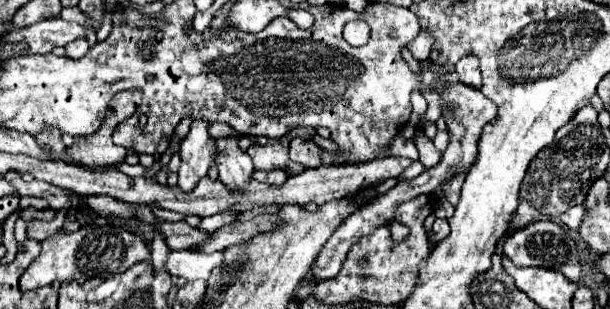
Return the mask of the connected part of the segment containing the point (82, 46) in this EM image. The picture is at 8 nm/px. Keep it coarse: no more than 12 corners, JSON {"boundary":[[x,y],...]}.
{"boundary":[[76,38],[66,46],[66,56],[82,58],[88,52],[88,40]]}

